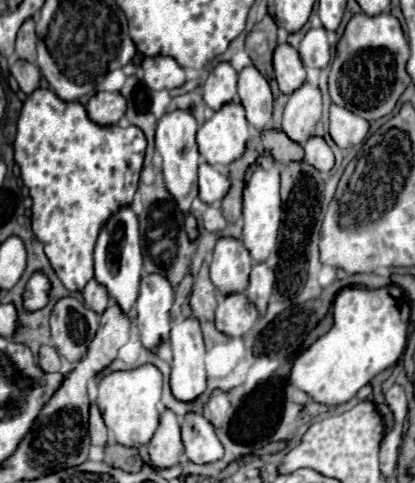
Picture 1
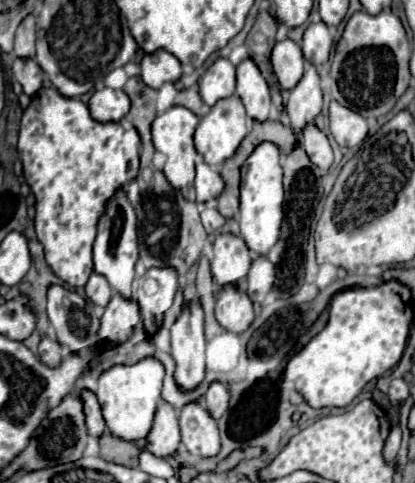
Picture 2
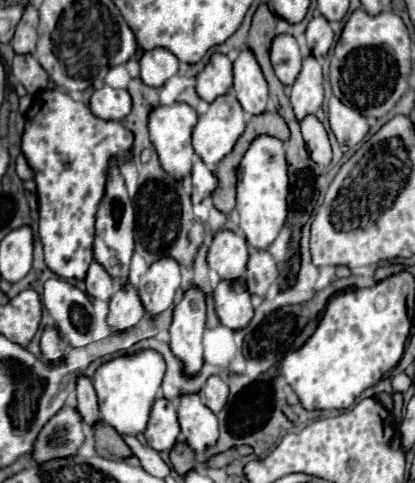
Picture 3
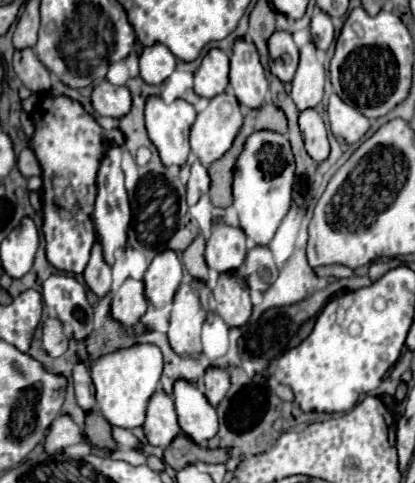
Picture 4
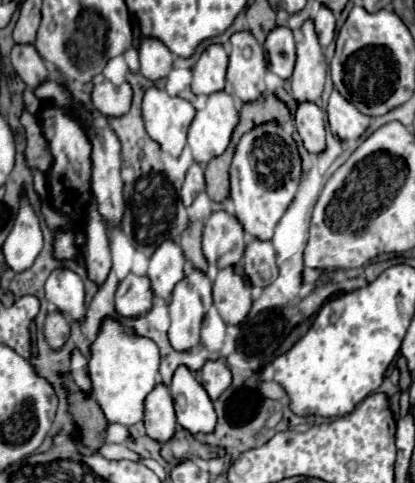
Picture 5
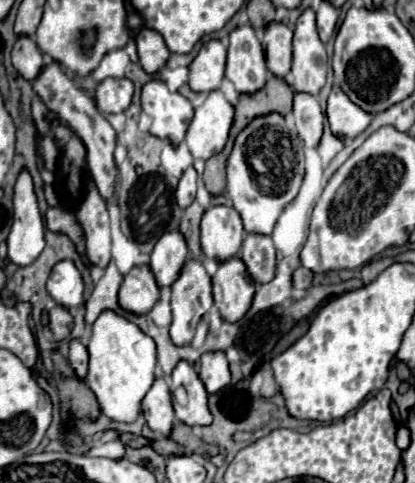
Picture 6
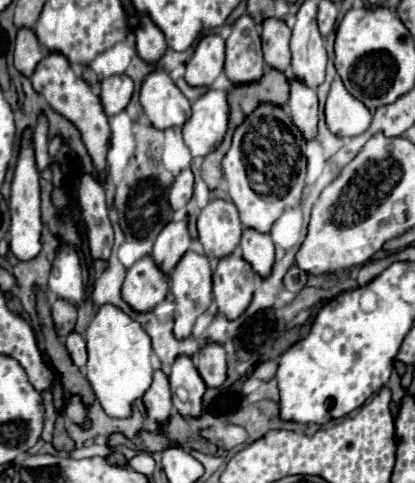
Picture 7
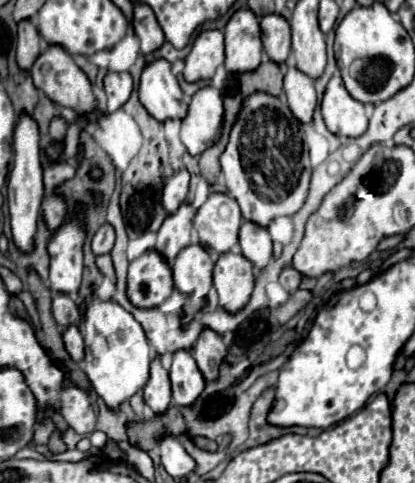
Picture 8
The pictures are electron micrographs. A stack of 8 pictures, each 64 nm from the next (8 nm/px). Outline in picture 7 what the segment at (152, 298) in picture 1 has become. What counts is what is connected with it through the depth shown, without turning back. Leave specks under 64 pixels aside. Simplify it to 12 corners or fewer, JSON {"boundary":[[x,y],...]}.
{"boundary":[[186,216],[162,228],[152,256],[164,274],[190,248]]}

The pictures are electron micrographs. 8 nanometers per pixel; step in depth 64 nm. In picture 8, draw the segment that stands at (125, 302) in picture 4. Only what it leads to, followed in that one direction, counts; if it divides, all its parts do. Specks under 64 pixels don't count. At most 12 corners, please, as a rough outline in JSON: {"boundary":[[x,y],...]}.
{"boundary":[[158,250],[130,262],[128,298],[160,306],[174,290],[172,268]]}

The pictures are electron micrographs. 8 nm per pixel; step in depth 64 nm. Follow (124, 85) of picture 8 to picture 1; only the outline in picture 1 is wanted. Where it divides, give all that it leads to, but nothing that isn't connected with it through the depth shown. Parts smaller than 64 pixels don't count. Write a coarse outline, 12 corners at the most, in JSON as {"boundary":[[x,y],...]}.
{"boundary":[[96,92],[88,116],[96,124],[118,124],[126,112],[120,92]]}

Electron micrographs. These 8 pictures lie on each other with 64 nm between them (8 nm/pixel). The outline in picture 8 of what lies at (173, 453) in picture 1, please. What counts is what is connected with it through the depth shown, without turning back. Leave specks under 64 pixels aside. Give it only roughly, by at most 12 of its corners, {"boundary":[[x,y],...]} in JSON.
{"boundary":[[160,356],[150,364],[144,400],[162,414],[170,406],[170,380]]}

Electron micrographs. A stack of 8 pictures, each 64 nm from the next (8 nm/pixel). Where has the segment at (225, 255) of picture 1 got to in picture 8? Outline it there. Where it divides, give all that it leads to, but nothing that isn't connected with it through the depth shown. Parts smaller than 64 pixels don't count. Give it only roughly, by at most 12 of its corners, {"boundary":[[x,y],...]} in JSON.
{"boundary":[[212,192],[194,218],[200,244],[224,254],[238,244],[236,200]]}

